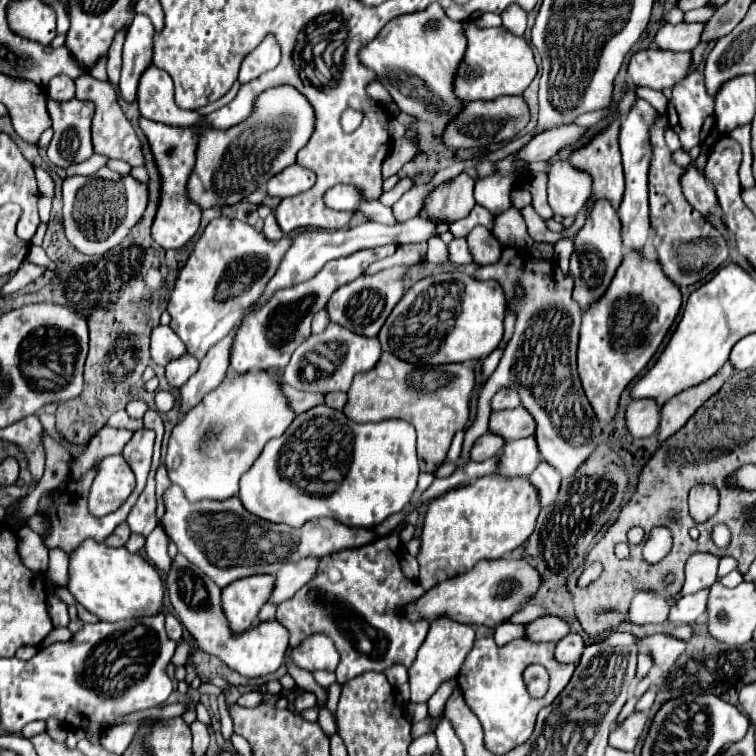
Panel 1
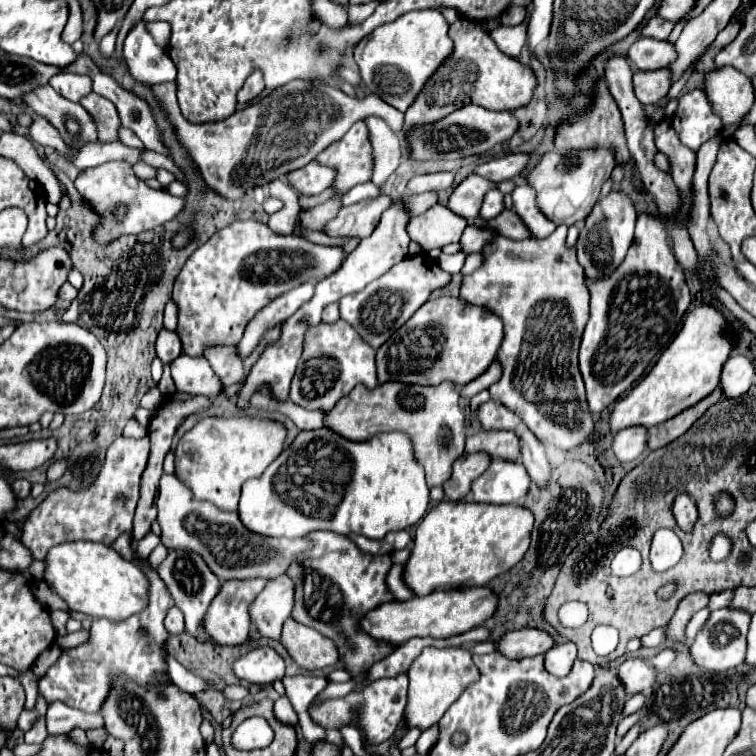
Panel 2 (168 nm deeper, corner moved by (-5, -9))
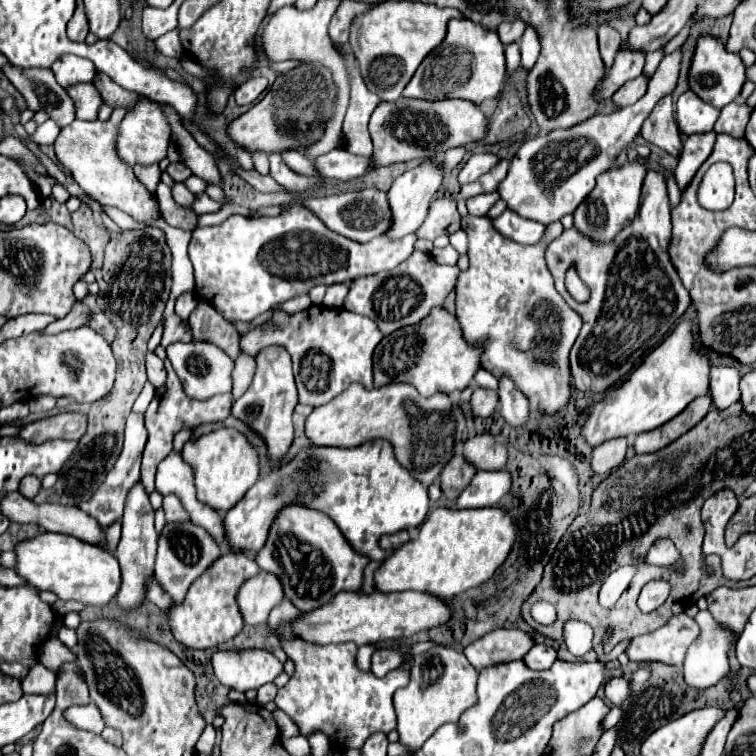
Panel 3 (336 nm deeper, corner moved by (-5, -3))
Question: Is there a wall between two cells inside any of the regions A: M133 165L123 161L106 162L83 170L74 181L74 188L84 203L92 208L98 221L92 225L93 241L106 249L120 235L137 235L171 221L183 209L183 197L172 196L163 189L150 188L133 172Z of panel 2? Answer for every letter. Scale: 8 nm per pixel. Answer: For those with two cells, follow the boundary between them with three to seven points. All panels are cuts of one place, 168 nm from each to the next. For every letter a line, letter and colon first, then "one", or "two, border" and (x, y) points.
A: one

